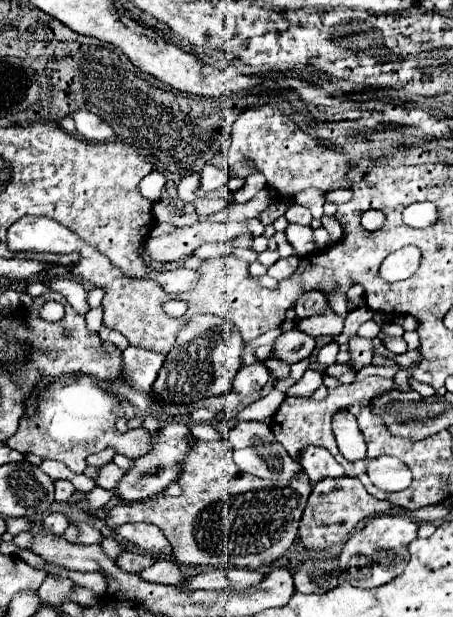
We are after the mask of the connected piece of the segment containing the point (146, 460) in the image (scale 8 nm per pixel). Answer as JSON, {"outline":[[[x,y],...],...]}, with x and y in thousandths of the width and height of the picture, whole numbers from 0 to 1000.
{"outline":[[[371,686],[362,695],[353,695],[344,705],[336,705],[336,731],[309,744],[296,747],[296,757],[265,776],[260,783],[260,806],[278,814],[313,812],[327,806],[340,806],[358,799],[389,773],[393,760],[389,754],[402,754],[411,737],[424,728],[428,708],[419,695],[406,686]]]}

